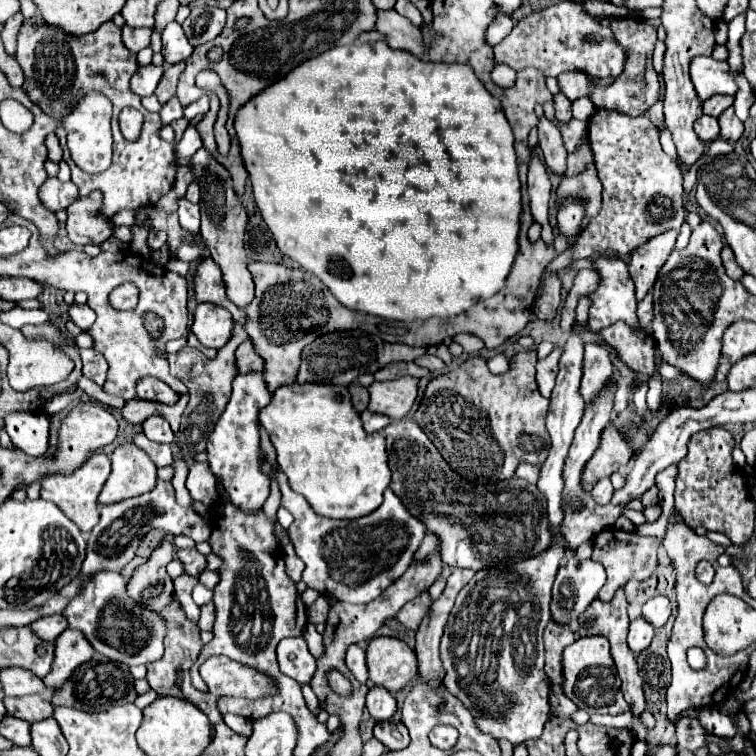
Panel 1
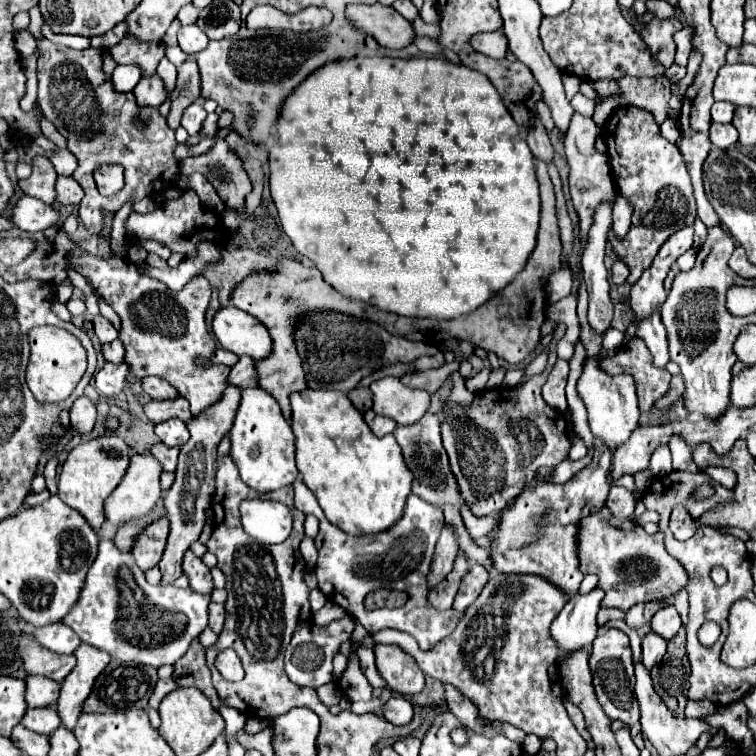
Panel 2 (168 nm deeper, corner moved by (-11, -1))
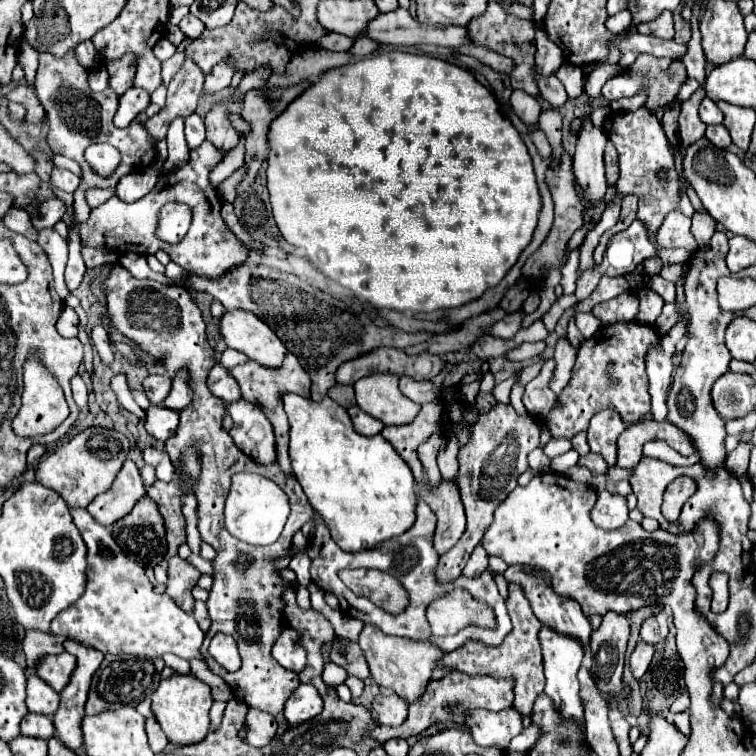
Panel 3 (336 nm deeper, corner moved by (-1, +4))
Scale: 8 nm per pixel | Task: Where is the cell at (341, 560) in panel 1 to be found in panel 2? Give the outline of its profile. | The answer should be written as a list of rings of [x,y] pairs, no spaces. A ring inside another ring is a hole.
[[[300,479],[294,481],[294,491],[296,491],[294,507],[302,513],[316,515],[320,521],[320,533],[316,537],[318,563],[314,569],[320,591],[332,603],[344,607],[348,615],[352,615],[368,633],[376,633],[386,627],[404,631],[418,641],[422,651],[430,651],[436,643],[440,643],[458,627],[458,621],[464,617],[464,611],[456,611],[456,609],[438,611],[428,603],[426,575],[430,571],[434,545],[444,525],[444,515],[440,507],[422,501],[418,495],[410,495],[404,509],[404,517],[400,519],[400,523],[396,523],[396,527],[390,527],[380,535],[354,537],[342,533],[336,525],[332,525],[326,519],[314,493]],[[386,585],[388,589],[400,589],[408,593],[410,599],[406,601],[406,605],[402,609],[376,609],[376,611],[364,609],[364,595],[370,589],[386,587]]]

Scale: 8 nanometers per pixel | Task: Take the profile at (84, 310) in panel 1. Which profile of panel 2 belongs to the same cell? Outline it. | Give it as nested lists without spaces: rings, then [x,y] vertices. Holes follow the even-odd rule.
[[[102,315],[94,317],[94,333],[100,339],[100,343],[110,343],[118,337],[118,331],[112,327],[112,323],[108,319],[104,319]]]

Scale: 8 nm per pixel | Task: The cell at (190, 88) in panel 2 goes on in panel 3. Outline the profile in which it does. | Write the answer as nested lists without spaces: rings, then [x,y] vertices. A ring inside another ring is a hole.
[[[186,58],[182,68],[176,72],[168,86],[166,106],[156,116],[144,122],[144,126],[156,140],[166,138],[168,126],[174,118],[188,116],[196,110],[196,102],[202,94],[202,84],[204,84],[202,70],[190,58]]]

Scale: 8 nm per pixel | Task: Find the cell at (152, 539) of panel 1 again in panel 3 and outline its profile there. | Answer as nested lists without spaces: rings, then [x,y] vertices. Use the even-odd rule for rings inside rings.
[[[144,496],[134,510],[112,528],[112,536],[124,554],[144,564],[160,562],[166,552],[164,534],[162,514],[148,496]]]

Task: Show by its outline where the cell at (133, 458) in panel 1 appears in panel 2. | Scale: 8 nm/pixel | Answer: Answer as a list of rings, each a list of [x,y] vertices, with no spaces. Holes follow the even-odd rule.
[[[150,453],[132,455],[130,457],[130,467],[128,467],[122,483],[104,501],[106,519],[114,525],[122,525],[122,523],[134,521],[142,515],[148,515],[154,509],[154,505],[160,501],[160,473],[162,473],[162,467],[160,467],[160,463],[156,463],[156,459],[152,459]]]

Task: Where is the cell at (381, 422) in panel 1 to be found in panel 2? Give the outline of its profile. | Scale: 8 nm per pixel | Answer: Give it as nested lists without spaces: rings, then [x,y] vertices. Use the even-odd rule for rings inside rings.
[[[372,409],[364,413],[364,421],[372,429],[372,433],[376,433],[378,437],[384,437],[384,435],[388,435],[388,433],[392,433],[396,429],[396,421],[388,419],[388,417],[380,417]]]

